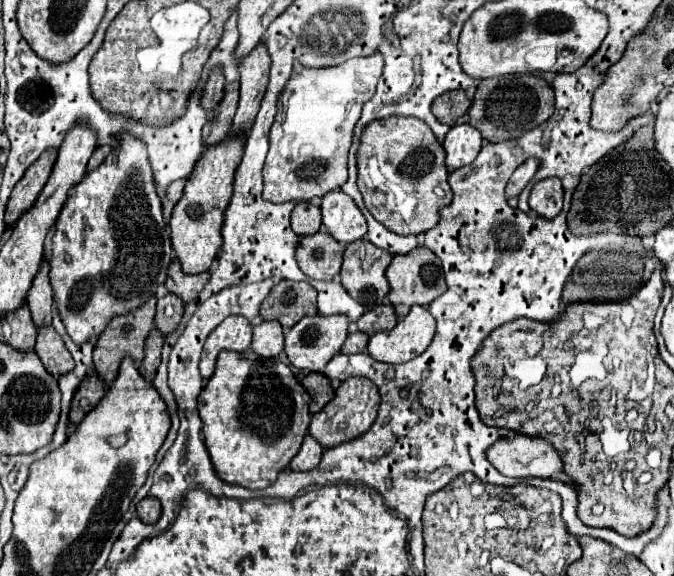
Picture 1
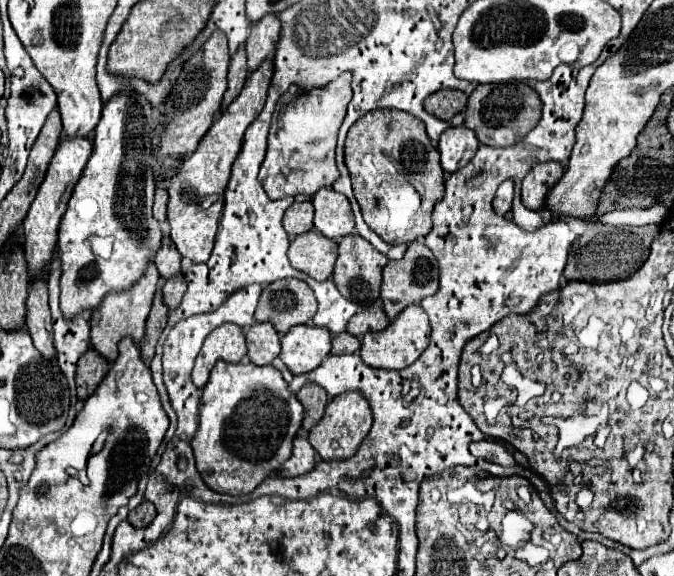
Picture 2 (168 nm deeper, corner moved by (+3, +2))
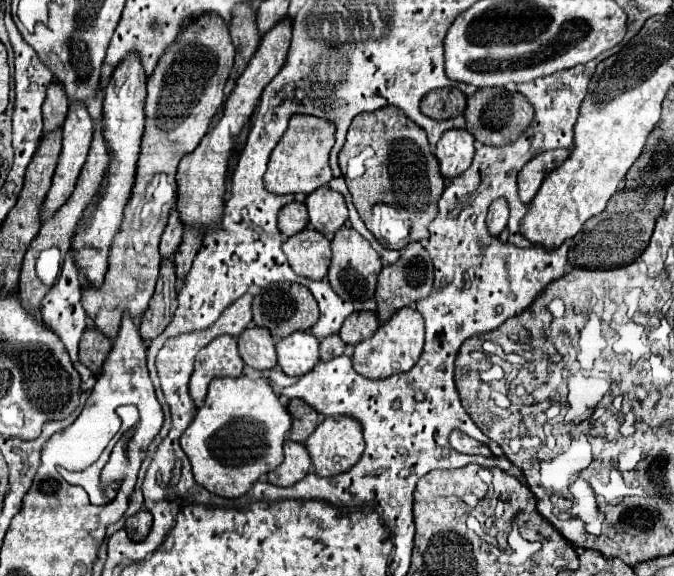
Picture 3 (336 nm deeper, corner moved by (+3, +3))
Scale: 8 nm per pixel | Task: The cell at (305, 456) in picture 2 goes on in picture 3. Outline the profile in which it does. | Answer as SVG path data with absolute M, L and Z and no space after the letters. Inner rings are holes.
M287 440L283 444L283 454L285 454L285 460L267 474L267 482L277 486L293 486L295 482L299 482L309 474L311 458L305 446L293 440Z

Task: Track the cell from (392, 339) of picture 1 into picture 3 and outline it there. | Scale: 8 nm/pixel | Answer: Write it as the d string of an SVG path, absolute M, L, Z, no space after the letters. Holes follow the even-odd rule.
M405 306L397 314L393 314L385 324L381 324L375 336L355 346L355 352L351 358L353 368L357 374L371 380L381 380L399 372L407 372L417 364L423 350L423 340L425 340L425 324L423 324L421 314L415 308Z

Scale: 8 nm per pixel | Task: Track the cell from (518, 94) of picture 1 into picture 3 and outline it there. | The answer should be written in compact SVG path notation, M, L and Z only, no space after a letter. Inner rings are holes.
M483 88L483 90L477 90L475 96L467 98L465 120L467 120L467 130L481 144L505 146L505 144L511 144L513 140L517 140L519 134L531 124L533 106L519 92L507 92L503 88Z

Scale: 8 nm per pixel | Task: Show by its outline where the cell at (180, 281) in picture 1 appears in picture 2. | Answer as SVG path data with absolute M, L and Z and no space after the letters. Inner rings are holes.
M163 239L163 245L161 245L161 249L159 249L157 257L155 257L155 265L157 265L161 277L167 279L167 281L183 273L181 255L177 253L175 245L171 243L171 239Z

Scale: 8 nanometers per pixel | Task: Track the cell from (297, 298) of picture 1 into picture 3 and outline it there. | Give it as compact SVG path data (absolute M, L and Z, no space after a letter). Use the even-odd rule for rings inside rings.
M275 282L275 284L269 284L267 288L263 288L253 300L253 322L255 322L255 326L267 328L273 338L283 338L283 336L289 336L293 332L309 330L315 326L317 320L319 320L317 300L309 292L309 288L305 288L301 284Z

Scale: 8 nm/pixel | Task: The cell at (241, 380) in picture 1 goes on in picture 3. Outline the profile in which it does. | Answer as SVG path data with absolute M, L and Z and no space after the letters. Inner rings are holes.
M247 376L239 378L217 378L211 380L207 398L203 406L197 410L195 420L189 428L181 434L181 448L191 462L191 472L195 482L209 490L211 494L225 496L225 498L239 498L243 496L259 478L263 478L269 470L277 468L283 460L283 442L291 428L291 416L285 406L281 406L277 394L273 392L267 378L251 380Z

